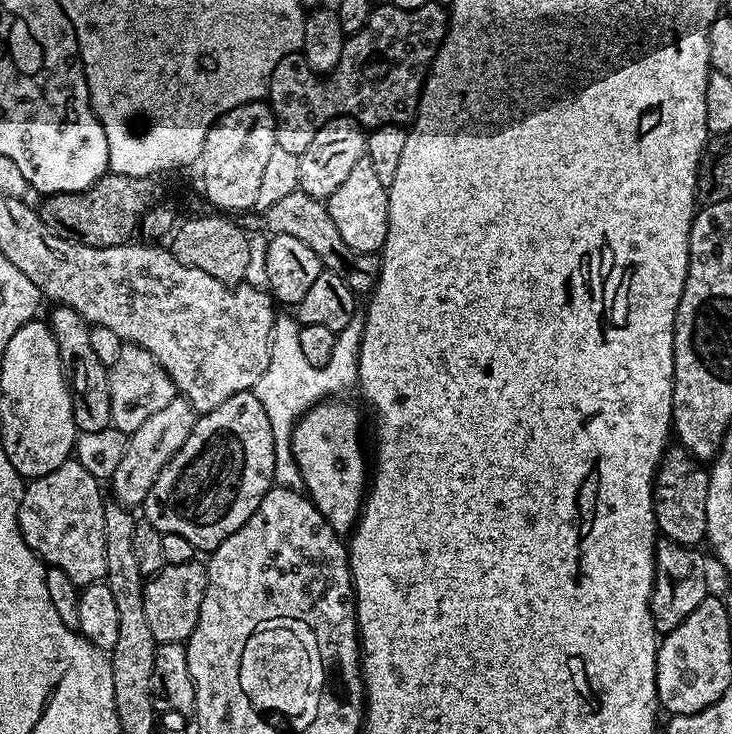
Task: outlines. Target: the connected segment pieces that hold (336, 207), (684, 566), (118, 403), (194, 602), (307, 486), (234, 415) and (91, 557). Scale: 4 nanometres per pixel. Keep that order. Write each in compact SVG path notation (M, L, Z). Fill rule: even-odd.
M367 154L358 158L358 163L352 167L350 174L342 182L342 186L338 186L338 190L334 190L334 194L328 196L326 203L330 218L334 218L334 226L338 230L338 234L342 234L342 242L346 242L346 246L359 252L373 254L379 253L383 249L388 233L388 188L382 186L382 181L377 177Z
M661 539L656 546L656 569L652 583L650 610L657 633L665 634L681 626L698 604L710 595L708 588L708 564L701 549L696 546L679 544L673 540Z
M125 344L122 352L108 369L108 385L110 386L111 427L131 434L146 422L162 406L177 399L178 393L174 382L166 374L166 370L150 353L137 344Z
M196 558L181 564L168 564L158 574L145 579L146 622L157 644L184 644L190 639L194 626L198 626L198 614L202 610L202 598L206 594L207 585L207 567L201 561L199 564Z
M329 398L300 417L296 429L292 431L292 453L308 499L320 511L322 518L330 522L334 531L348 534L356 527L360 509L366 499L366 472L364 476L364 452L360 449L360 412L354 405L340 399L344 398Z
M255 391L239 392L222 406L203 413L190 430L190 438L182 442L182 450L170 458L170 462L158 474L152 487L152 495L144 499L143 519L153 524L160 532L182 534L186 542L190 542L197 550L211 550L234 530L242 527L258 510L262 498L273 487L274 474L274 430L270 430L270 418L266 418L266 410L262 402L258 402Z
M70 458L58 470L29 479L18 506L18 526L26 546L49 568L64 571L78 586L99 584L106 577L106 538L101 481Z

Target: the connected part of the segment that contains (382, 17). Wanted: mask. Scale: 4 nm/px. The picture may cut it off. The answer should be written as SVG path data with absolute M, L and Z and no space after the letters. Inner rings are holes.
M390 2L373 7L370 18L362 30L347 37L342 50L342 58L338 58L338 66L334 71L323 76L306 62L300 52L291 52L274 70L268 79L267 103L272 106L276 119L276 147L290 150L297 154L310 146L310 138L318 134L323 124L328 124L335 116L349 116L365 130L371 130L387 124L401 126L411 125L416 119L416 107L420 101L420 91L424 89L424 80L428 76L434 58L440 49L440 43L448 32L448 12L436 2L426 6L418 6L418 10L402 10L395 8Z

